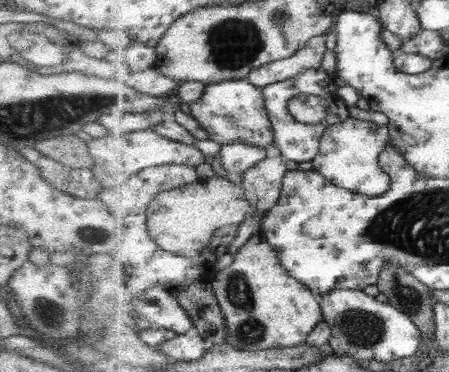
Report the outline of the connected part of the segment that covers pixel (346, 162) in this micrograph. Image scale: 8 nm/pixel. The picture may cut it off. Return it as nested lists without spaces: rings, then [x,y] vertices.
[[[349,117],[343,122],[326,127],[325,131],[321,137],[319,154],[312,161],[317,172],[323,173],[323,176],[343,188],[367,196],[379,196],[390,190],[390,176],[380,163],[381,152],[391,142],[388,125],[379,126],[369,120]]]

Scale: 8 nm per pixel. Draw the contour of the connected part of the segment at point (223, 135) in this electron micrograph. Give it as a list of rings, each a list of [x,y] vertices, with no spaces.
[[[247,79],[206,86],[203,97],[184,107],[209,131],[209,139],[221,146],[241,141],[263,149],[276,146],[274,125],[271,124],[263,90]]]

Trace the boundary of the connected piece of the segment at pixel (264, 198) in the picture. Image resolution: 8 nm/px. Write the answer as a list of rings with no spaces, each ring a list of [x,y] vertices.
[[[279,155],[277,157],[267,157],[265,160],[257,163],[253,168],[244,172],[241,185],[246,188],[246,197],[251,201],[253,213],[255,211],[255,215],[264,215],[261,222],[266,217],[269,209],[277,204],[282,191],[283,178],[285,178],[287,171],[289,171],[289,168],[285,164],[285,158]]]

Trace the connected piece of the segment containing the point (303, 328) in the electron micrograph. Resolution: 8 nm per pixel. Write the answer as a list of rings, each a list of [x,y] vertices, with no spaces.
[[[260,232],[254,233],[233,258],[229,266],[210,276],[227,319],[225,343],[246,351],[295,347],[305,343],[307,336],[323,320],[321,295],[283,268],[279,252],[275,252]]]

